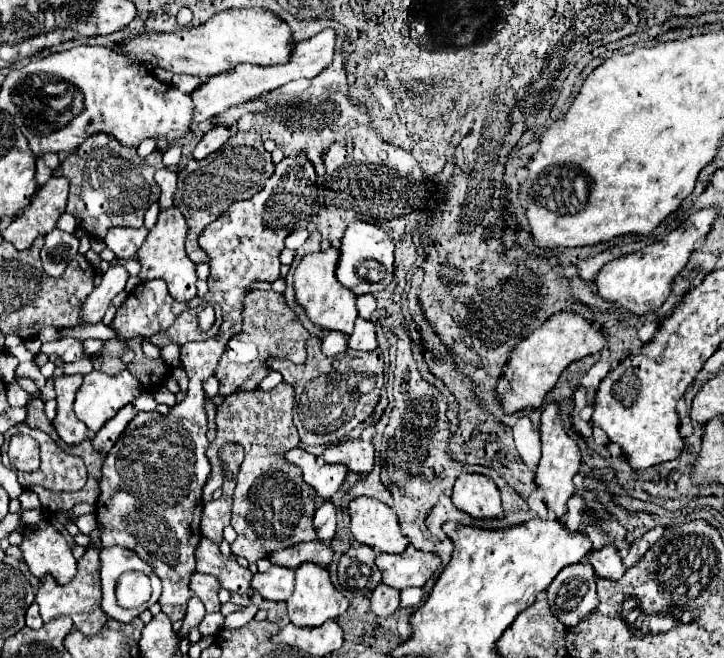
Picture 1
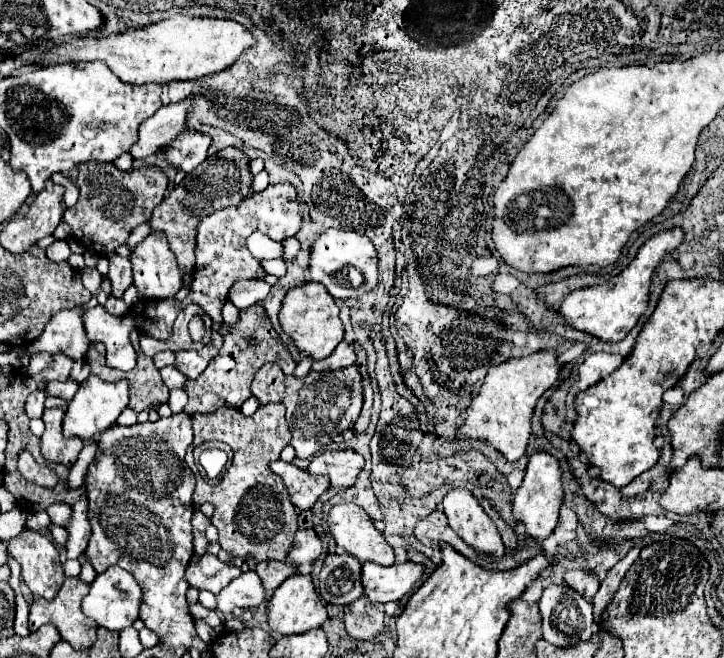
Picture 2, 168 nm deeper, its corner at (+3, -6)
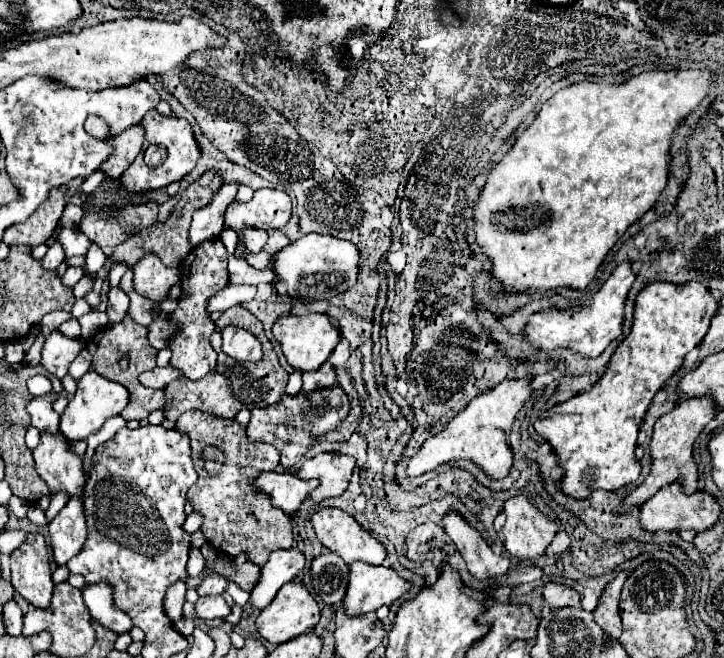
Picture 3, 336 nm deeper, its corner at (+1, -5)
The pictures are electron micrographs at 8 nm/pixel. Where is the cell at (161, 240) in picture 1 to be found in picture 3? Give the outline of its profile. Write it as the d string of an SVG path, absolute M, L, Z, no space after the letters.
M151 253L133 267L133 273L135 273L133 277L135 291L155 303L165 301L171 287L179 283L177 269L163 265L161 259Z

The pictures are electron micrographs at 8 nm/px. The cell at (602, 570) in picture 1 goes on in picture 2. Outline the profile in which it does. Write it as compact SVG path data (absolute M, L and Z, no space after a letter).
M581 568L565 572L565 584L571 586L573 590L577 590L579 594L583 594L589 600L599 590L599 578L591 570L581 570Z

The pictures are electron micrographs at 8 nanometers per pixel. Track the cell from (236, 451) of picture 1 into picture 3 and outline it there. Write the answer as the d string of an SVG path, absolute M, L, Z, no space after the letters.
M213 446L206 447L202 453L204 467L210 473L218 473L223 463L223 459L224 453Z

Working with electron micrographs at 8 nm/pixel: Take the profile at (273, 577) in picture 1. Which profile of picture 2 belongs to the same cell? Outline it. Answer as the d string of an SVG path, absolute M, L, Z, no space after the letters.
M251 570L231 580L225 590L217 594L217 610L229 614L233 608L253 608L261 606L267 600L267 592L263 590L261 578Z

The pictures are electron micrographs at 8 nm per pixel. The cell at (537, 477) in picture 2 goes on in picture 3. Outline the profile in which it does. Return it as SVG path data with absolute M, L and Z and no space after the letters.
M523 495L505 501L501 513L505 515L501 529L505 551L521 563L541 557L557 533L557 523L547 519Z

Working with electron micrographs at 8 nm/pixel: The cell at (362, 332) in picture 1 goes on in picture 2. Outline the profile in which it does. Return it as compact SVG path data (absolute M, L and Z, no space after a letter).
M343 340L329 358L319 360L319 362L313 362L313 370L317 370L317 372L323 372L323 370L339 370L339 368L345 368L345 366L355 364L355 360L357 360L355 344Z

